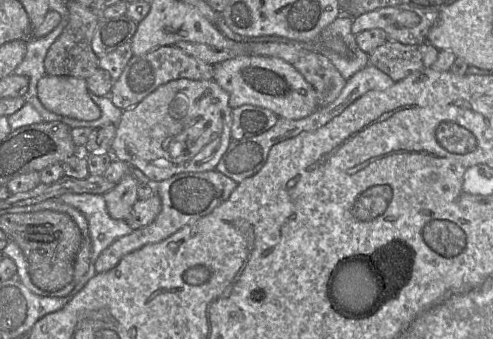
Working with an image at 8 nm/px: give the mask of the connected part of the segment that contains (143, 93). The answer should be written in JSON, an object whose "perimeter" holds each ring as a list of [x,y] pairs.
{"perimeter":[[[166,45],[143,55],[133,55],[119,79],[114,82],[109,95],[113,104],[124,111],[137,105],[159,86],[172,80],[181,78],[212,80],[213,76],[213,65],[190,56],[175,45]]]}

